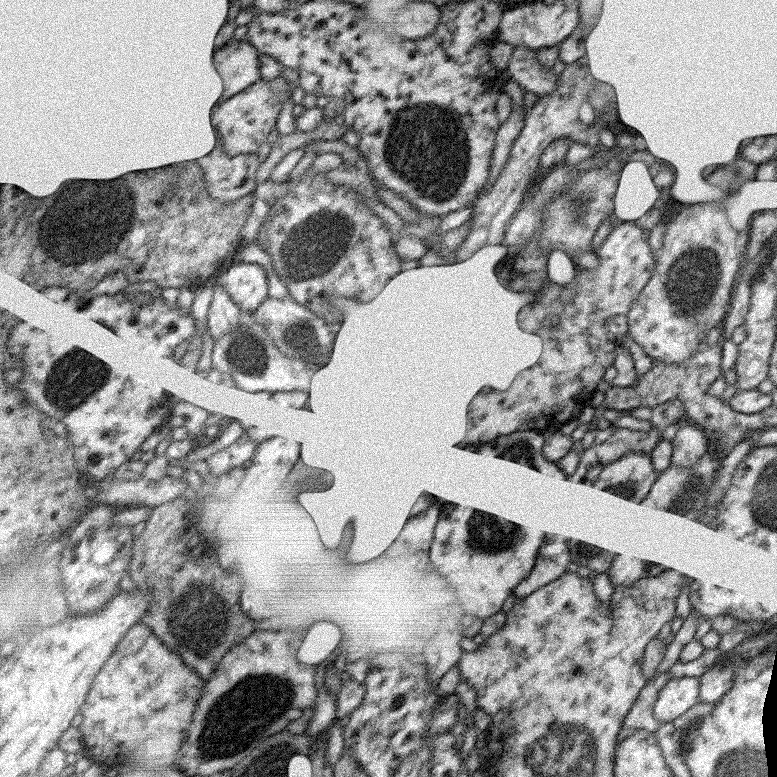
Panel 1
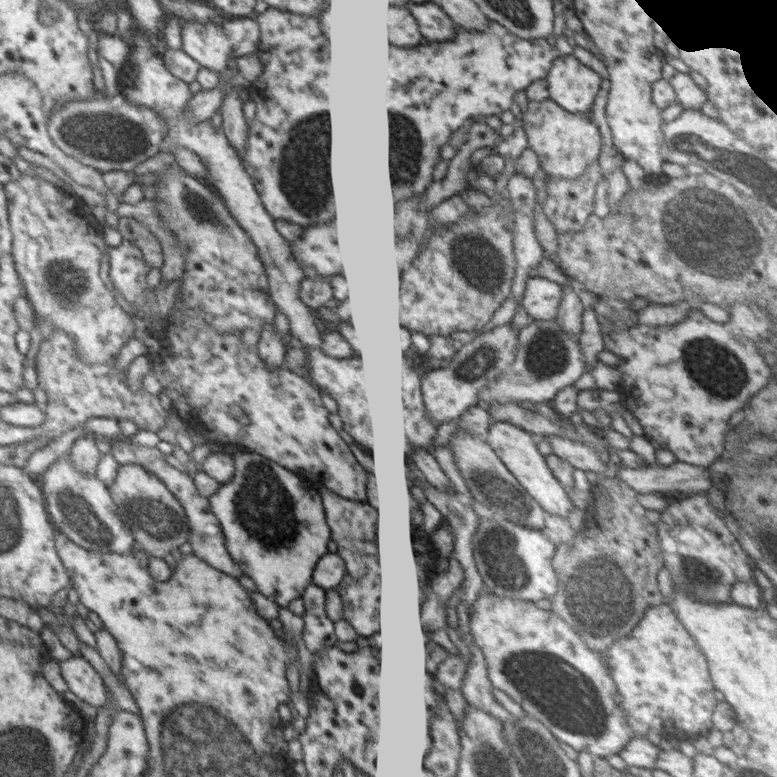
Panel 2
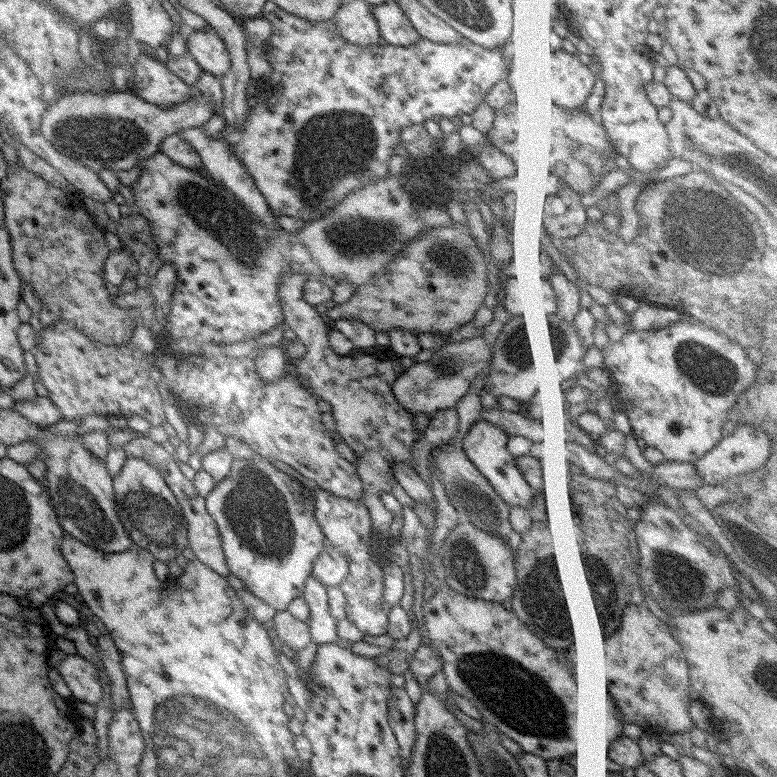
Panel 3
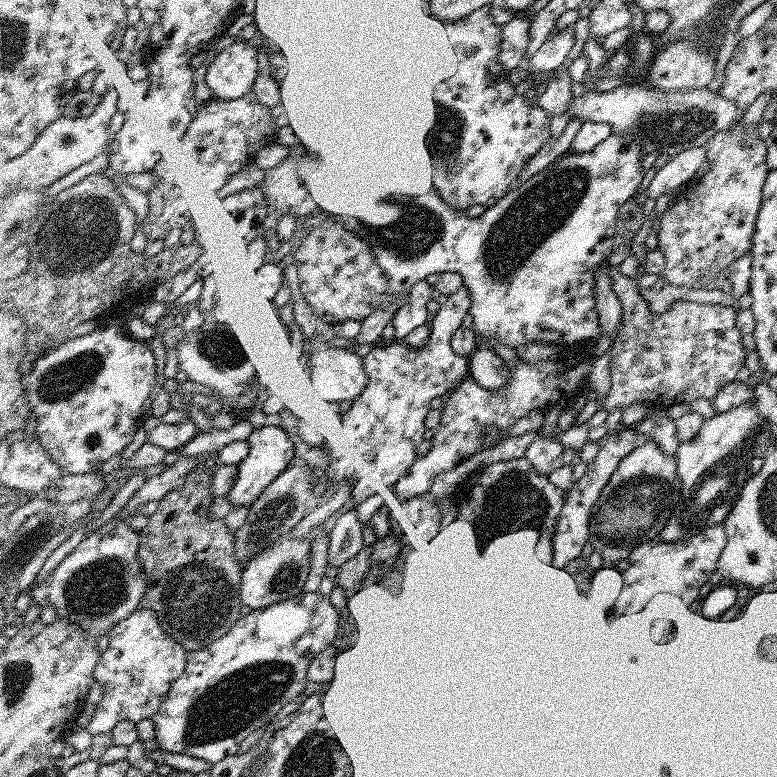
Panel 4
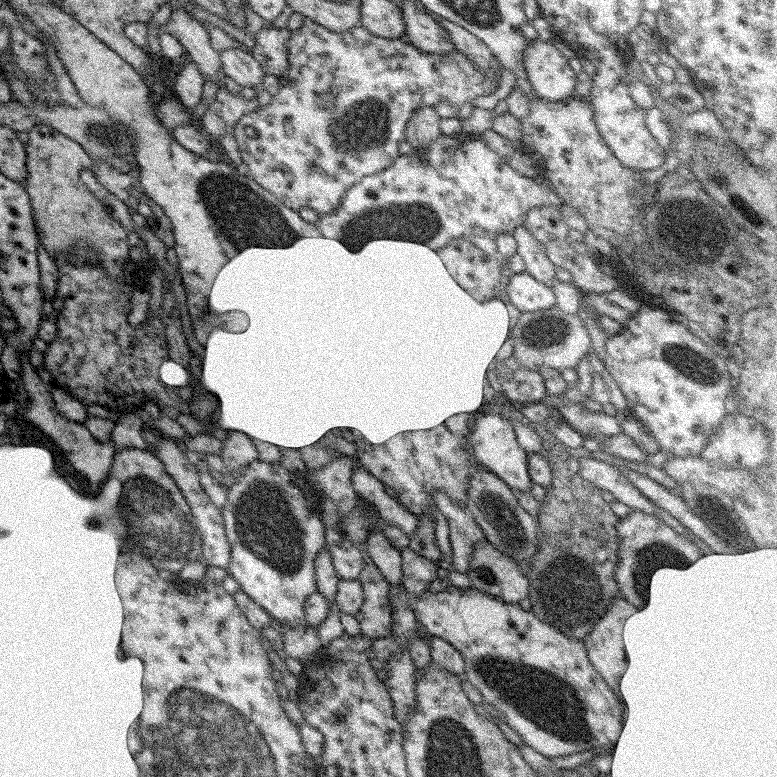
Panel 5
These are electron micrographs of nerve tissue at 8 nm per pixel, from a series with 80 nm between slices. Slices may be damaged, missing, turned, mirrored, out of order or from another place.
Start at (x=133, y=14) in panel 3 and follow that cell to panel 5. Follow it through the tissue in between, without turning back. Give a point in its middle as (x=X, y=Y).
(x=190, y=32)

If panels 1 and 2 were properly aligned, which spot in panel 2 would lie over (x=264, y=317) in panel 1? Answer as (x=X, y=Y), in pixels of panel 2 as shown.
(x=527, y=332)

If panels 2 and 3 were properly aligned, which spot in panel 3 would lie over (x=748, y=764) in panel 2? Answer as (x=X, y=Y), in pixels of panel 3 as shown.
(x=728, y=765)

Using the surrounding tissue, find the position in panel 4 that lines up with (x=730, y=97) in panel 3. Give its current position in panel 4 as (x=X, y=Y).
(x=52, y=100)

